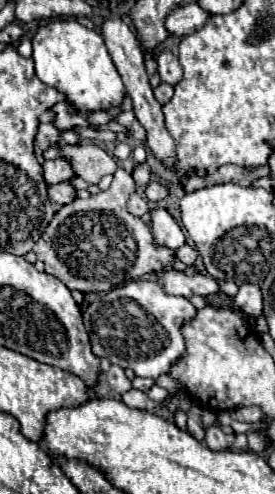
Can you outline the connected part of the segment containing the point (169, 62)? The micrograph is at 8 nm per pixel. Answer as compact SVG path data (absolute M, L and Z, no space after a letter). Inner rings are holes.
M164 51L158 55L156 61L158 61L158 73L160 73L162 83L176 85L182 81L182 67L180 67L176 55L172 55L170 51Z

